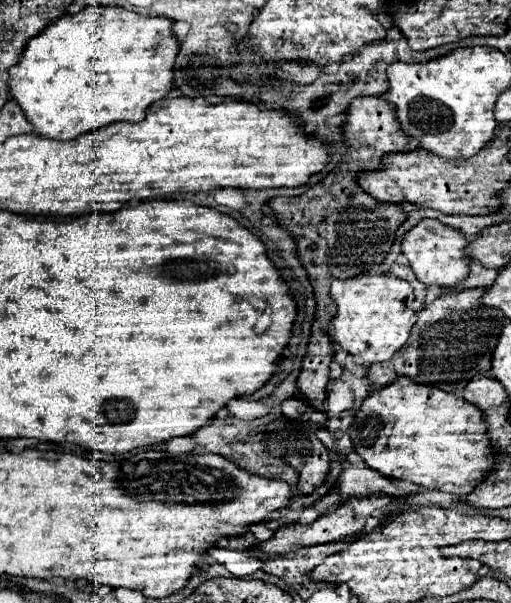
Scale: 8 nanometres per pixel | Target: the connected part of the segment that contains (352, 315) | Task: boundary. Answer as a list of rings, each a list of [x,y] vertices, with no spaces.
[[[357,274],[349,280],[331,282],[331,298],[337,304],[337,314],[331,320],[331,336],[343,350],[357,356],[361,366],[389,360],[409,338],[415,324],[415,296],[407,280],[393,274]]]

